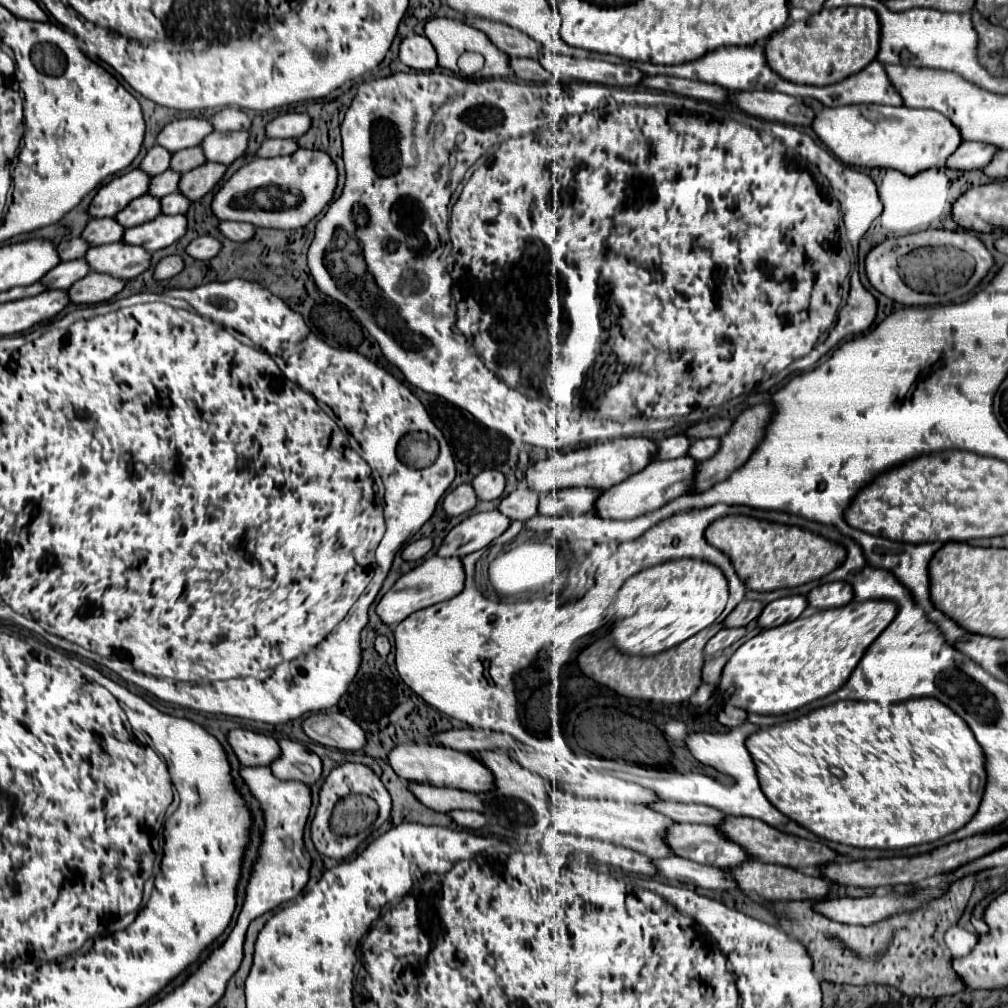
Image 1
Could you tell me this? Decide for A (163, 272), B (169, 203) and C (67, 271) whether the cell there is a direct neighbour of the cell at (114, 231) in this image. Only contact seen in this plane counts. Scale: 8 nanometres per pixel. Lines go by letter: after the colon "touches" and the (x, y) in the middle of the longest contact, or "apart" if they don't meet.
A: apart
B: apart
C: apart

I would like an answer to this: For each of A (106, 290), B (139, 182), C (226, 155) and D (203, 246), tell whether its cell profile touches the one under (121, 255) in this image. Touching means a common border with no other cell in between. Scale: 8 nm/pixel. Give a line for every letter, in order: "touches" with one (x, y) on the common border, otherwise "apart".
A: touches (111, 275)
B: apart
C: apart
D: apart

